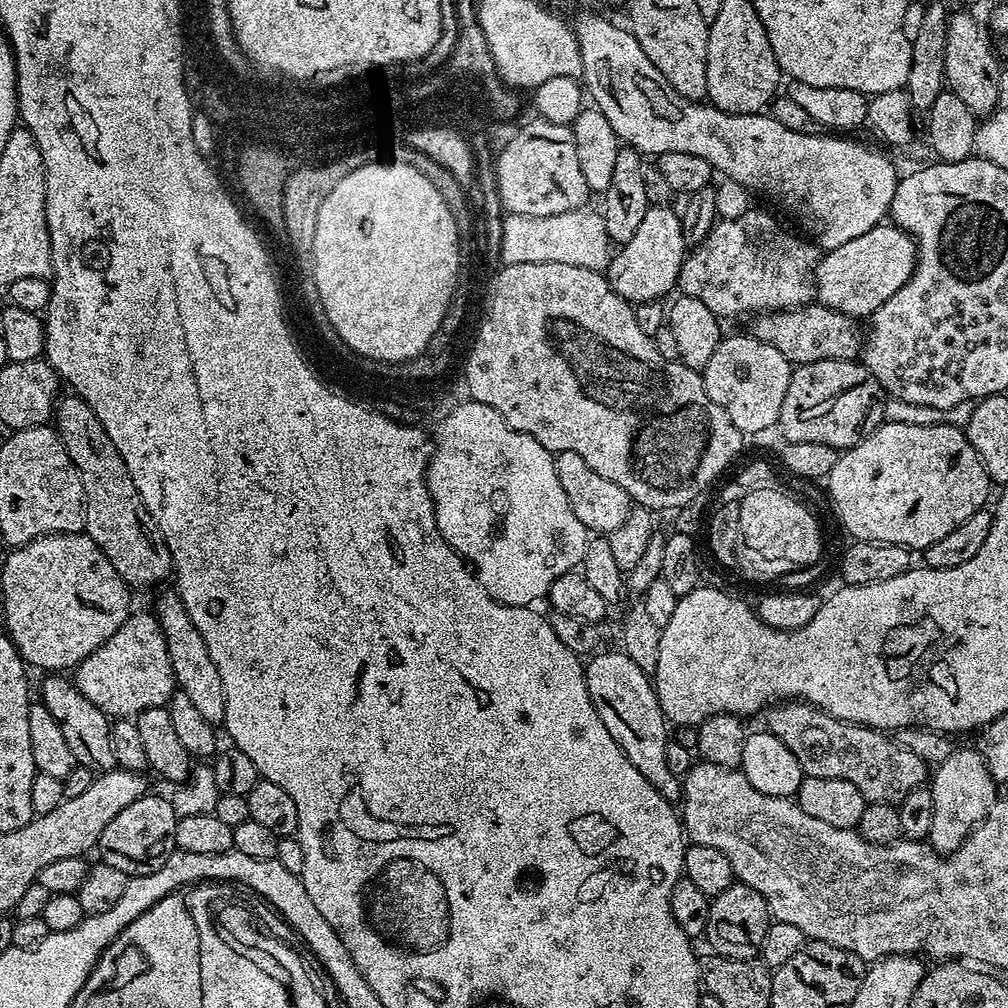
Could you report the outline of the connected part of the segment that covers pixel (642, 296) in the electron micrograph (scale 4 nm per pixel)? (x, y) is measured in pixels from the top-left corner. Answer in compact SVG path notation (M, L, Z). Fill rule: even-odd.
M649 206L646 218L642 218L638 230L634 230L634 238L622 245L606 269L612 289L633 305L644 304L647 300L660 300L671 288L677 287L686 245L680 217L675 211L672 213L672 210L668 206Z

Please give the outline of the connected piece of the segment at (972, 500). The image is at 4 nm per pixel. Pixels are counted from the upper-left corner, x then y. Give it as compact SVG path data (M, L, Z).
M885 422L853 448L843 449L836 457L834 470L826 477L827 499L830 502L832 499L832 508L852 540L897 544L909 550L929 548L938 538L946 538L950 530L966 522L970 514L985 507L989 503L988 487L988 472L974 446L970 446L965 429L949 424L910 426Z

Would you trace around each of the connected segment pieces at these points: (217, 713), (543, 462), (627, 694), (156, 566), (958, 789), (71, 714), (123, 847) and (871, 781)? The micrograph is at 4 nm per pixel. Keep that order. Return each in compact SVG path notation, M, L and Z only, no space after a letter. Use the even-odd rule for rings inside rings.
M175 590L162 593L156 600L154 615L166 638L170 666L176 673L177 689L184 691L186 698L190 698L190 703L202 713L202 718L206 718L206 722L210 722L213 726L223 725L226 698L222 686L222 674L218 674L218 666L214 658L210 658L210 650L206 650L206 642L202 642L198 626L194 626L186 606L180 601L180 593Z
M468 405L468 408L461 408L460 412L457 412L456 416L452 416L445 424L445 432L441 433L440 452L437 452L435 463L432 464L428 493L434 506L436 529L442 534L442 538L446 538L450 547L458 555L464 557L476 579L486 590L486 594L490 594L490 598L494 598L506 606L526 608L535 605L537 603L535 600L543 601L548 595L550 586L554 586L554 582L558 578L562 578L562 574L573 571L583 561L584 552L588 549L589 530L586 526L582 526L582 522L578 522L578 514L574 514L574 510L566 498L566 490L562 490L562 482L558 482L555 455L548 452L546 446L542 446L542 442L538 442L530 434L514 430L508 423L501 422L495 413L489 412L487 408L481 408L479 405Z
M624 651L595 653L584 664L586 690L590 694L590 702L594 710L598 710L598 718L602 718L602 726L610 730L610 738L618 742L618 746L634 762L634 770L658 790L669 802L676 802L682 796L681 777L670 774L670 766L666 766L666 746L670 739L670 724L666 719L662 706L656 697L656 689L649 673L643 672Z
M75 394L66 396L54 409L54 427L84 487L84 532L133 589L162 583L173 575L172 555L122 462L122 454L118 454L118 446L110 442L110 434L106 434L102 422L98 422L98 414L90 410L84 399Z
M964 747L952 753L950 758L941 764L935 765L930 776L930 787L932 790L932 805L934 806L934 823L930 826L930 834L927 843L941 854L956 852L964 845L964 839L970 835L975 828L986 818L988 811L996 805L998 799L998 782L990 774L990 770L984 761L983 751Z
M48 674L44 680L44 696L42 703L46 710L54 714L58 726L62 726L62 734L66 737L66 743L70 745L70 751L74 753L77 765L88 768L94 774L113 771L117 767L114 758L114 745L110 742L110 730L112 720L94 702L90 702L79 690L71 679L67 680L64 674Z
M151 794L139 796L118 814L118 818L112 819L106 830L102 830L98 845L99 859L106 866L114 866L114 870L122 870L130 878L162 870L162 866L166 866L166 858L177 851L177 819L178 811L166 797Z
M785 704L788 704L785 708L776 706L771 709L772 717L766 728L786 742L794 758L798 758L798 766L802 766L805 776L842 778L842 782L858 786L867 803L895 805L899 805L910 790L921 787L929 779L930 768L923 758L900 746L891 735L834 718L815 704Z

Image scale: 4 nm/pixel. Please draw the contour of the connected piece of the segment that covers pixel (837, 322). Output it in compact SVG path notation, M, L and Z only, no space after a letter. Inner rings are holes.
M819 302L769 312L757 320L760 321L754 328L754 335L774 346L774 350L778 350L778 354L785 356L794 366L823 360L856 360L862 348L862 332L856 329L857 321Z

